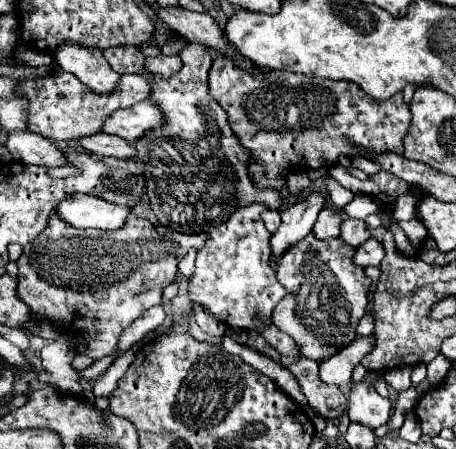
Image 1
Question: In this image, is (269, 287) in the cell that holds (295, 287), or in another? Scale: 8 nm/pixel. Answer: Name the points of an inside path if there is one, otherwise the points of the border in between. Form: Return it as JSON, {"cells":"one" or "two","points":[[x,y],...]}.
{"cells":"two","points":[[272,261],[276,272],[276,279],[285,287],[285,297],[276,305],[275,311],[272,313],[272,319],[278,329],[287,333],[296,342]]}

